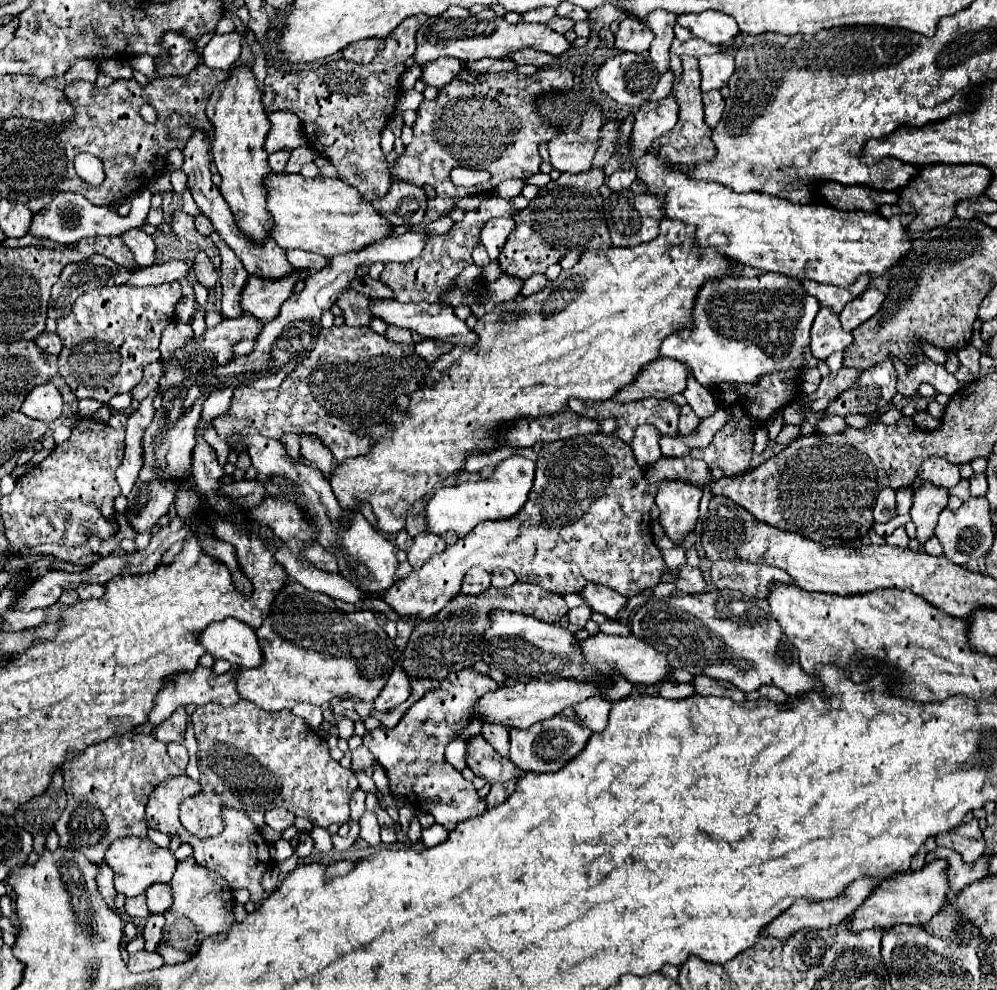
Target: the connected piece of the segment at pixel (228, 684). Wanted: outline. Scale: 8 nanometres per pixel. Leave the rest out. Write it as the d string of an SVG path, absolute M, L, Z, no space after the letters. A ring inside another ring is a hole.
M196 666L196 670L192 672L176 672L168 678L164 678L164 684L160 688L160 692L156 694L156 700L154 700L154 708L150 712L150 724L152 726L158 726L160 722L164 722L168 716L172 716L172 712L176 708L186 708L190 704L194 706L206 706L210 702L216 702L220 706L232 706L240 700L238 692L236 692L236 686L234 686L234 672L226 672L226 674L212 674L210 668L204 668L204 666Z

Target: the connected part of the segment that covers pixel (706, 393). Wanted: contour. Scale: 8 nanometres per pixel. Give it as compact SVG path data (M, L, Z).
M688 374L688 384L686 384L686 390L682 392L682 396L688 400L688 404L700 418L708 418L716 412L718 402L714 398L712 388L700 384L692 374Z

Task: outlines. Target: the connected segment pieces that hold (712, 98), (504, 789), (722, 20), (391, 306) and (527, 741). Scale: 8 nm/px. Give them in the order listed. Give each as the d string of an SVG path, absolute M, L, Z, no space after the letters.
M704 92L704 114L706 114L706 124L708 126L716 126L720 122L722 110L724 110L724 98L720 96L720 92Z
M516 782L494 784L494 786L490 788L490 792L488 792L488 796L484 798L484 800L486 800L486 804L488 804L488 806L496 806L496 804L500 804L502 800L506 800L506 798L514 792L514 784L516 784Z
M716 10L678 16L678 24L682 28L688 28L696 38L702 38L710 44L726 44L738 34L736 20Z
M372 300L370 310L374 316L382 318L388 324L400 326L400 328L408 328L412 332L418 332L424 338L434 338L434 340L442 340L442 342L450 342L450 344L476 344L478 336L476 332L472 332L464 320L460 320L454 310L450 306L444 304L430 304L430 302L408 302L408 304L400 304L396 300Z
M574 712L570 716L566 716L566 714L554 716L552 720L548 720L548 728L544 728L542 724L534 724L528 730L510 728L508 758L524 772L556 772L584 748L590 734L592 732L578 722Z

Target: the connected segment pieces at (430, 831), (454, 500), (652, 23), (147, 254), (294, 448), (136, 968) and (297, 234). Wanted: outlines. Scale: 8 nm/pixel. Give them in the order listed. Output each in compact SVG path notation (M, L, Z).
M432 824L430 828L422 830L422 842L424 842L424 846L428 846L428 848L444 842L446 838L448 838L448 830L446 830L444 826L440 826L440 824Z
M510 456L494 468L494 474L490 478L438 488L426 506L426 530L434 534L454 530L462 538L484 520L510 518L524 506L528 492L532 488L532 480L534 480L534 462L524 456Z
M656 10L656 12L648 14L642 20L654 32L654 40L652 40L652 46L650 46L650 58L654 60L654 64L656 64L660 76L662 76L670 68L668 50L670 50L670 42L674 38L672 28L676 24L676 14L670 14L670 12L664 12L664 10Z
M140 228L128 230L124 234L120 234L120 240L124 240L124 244L128 244L128 248L134 254L134 260L138 266L150 266L154 264L154 240L152 236L144 234Z
M286 434L280 438L280 442L284 444L288 456L292 456L294 460L302 460L302 454L300 454L300 438L296 434Z
M140 950L130 954L128 958L128 968L132 972L146 972L146 970L154 970L160 968L164 964L164 960L158 956L158 952L148 952L148 950Z
M270 172L264 178L264 188L268 192L268 212L274 220L270 236L284 250L298 248L332 258L382 240L392 228L372 204L360 198L356 188L336 178L304 178L300 174Z

